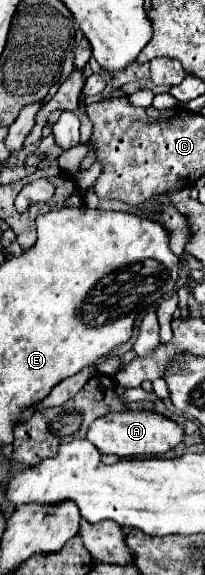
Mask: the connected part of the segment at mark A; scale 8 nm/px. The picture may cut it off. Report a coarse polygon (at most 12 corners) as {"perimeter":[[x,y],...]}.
{"perimeter":[[119,411],[85,435],[101,453],[163,455],[183,429],[157,413]]}

